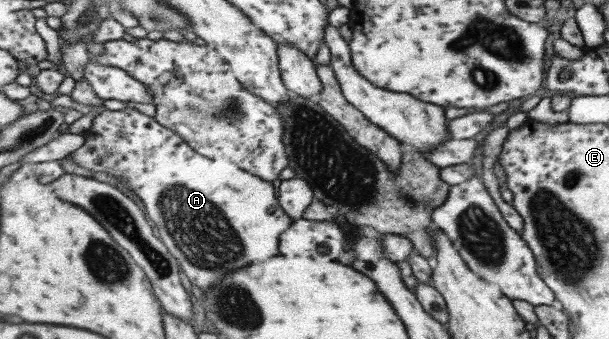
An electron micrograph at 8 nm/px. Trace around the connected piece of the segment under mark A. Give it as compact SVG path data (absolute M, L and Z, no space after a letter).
M124 108L117 111L101 111L92 119L91 126L85 131L85 136L85 143L75 149L75 151L72 151L71 160L77 165L89 169L89 171L107 173L115 177L117 181L119 181L119 178L122 179L121 183L124 182L125 187L132 190L135 195L141 199L145 206L147 219L153 223L155 229L157 229L159 239L167 248L167 251L176 259L183 273L185 273L183 278L188 284L193 284L200 289L207 289L207 287L211 287L213 283L217 283L221 277L225 277L227 273L235 271L237 267L247 267L247 265L253 263L253 261L265 261L265 259L275 257L275 255L279 253L279 251L277 251L279 235L291 225L292 219L279 207L277 198L275 197L275 189L271 186L271 182L263 181L255 175L245 173L245 171L237 169L237 167L233 167L233 165L227 167L227 163L215 163L215 161L211 161L211 159L205 159L205 157L197 155L175 132L159 125L152 117L144 115L134 108Z

